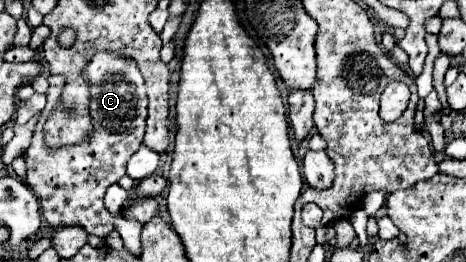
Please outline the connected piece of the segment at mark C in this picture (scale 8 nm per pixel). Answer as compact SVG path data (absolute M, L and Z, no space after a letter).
M98 52L90 58L90 62L86 64L86 72L84 72L84 80L90 82L90 118L94 124L94 132L86 142L80 144L72 144L72 146L62 146L58 150L50 148L44 142L44 122L46 118L52 114L58 96L62 94L64 88L64 79L61 75L48 76L48 104L40 114L40 120L36 124L36 132L32 138L30 148L24 154L26 166L28 166L28 174L26 174L26 184L38 194L40 200L40 208L42 208L42 216L50 226L80 226L84 228L88 234L96 234L100 238L104 238L106 234L110 234L114 230L112 226L112 214L104 208L104 192L110 184L116 184L124 174L126 174L126 164L130 160L130 156L140 148L142 138L144 138L144 128L146 128L146 86L144 86L144 78L138 70L138 64L132 58L122 58L114 52Z

